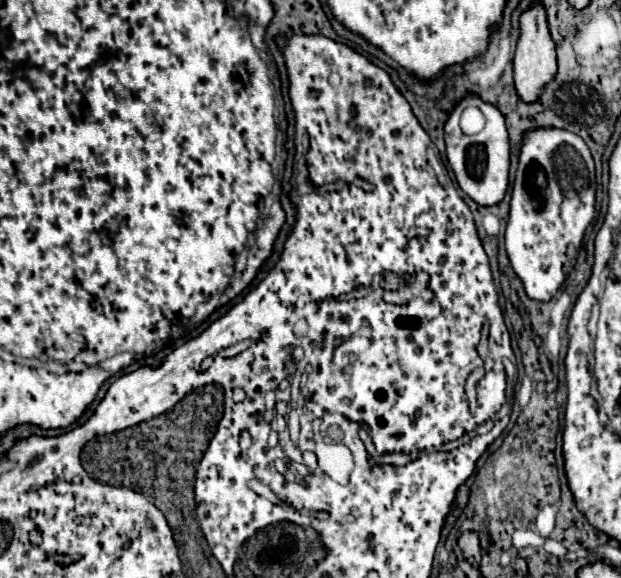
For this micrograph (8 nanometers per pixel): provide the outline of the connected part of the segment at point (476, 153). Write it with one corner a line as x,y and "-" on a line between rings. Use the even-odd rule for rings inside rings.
467,94
457,102
457,106
449,114
443,130
445,130
447,160
455,172
459,188
481,206
499,204
503,200
503,196
507,192
507,184
509,184
509,138
507,138
505,120
501,116
501,112
493,104
483,102
479,96
-
465,106
479,106
487,118
485,128
475,136
465,136
459,128
459,116

